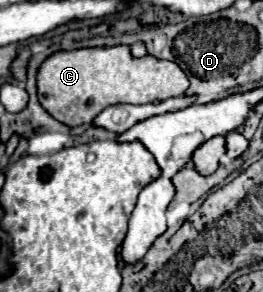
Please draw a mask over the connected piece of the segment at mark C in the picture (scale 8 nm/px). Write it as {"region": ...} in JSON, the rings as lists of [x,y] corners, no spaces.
{"region":[[[118,45],[118,47],[96,47],[96,49],[76,49],[76,51],[60,51],[52,55],[38,71],[38,99],[42,107],[58,121],[80,127],[84,123],[90,123],[98,113],[102,113],[110,105],[118,103],[154,103],[164,101],[170,97],[180,97],[188,89],[188,77],[180,67],[172,61],[160,61],[152,59],[152,55],[146,55],[144,59],[134,59],[130,55],[130,47]]]}

